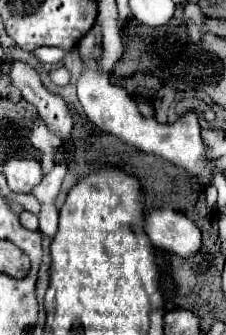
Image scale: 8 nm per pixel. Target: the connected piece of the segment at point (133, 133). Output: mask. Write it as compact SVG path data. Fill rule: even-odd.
M91 29L89 35L81 37L81 41L77 43L79 49L79 57L83 61L83 71L77 83L77 95L79 95L79 103L83 105L85 115L103 131L119 137L121 141L125 141L127 145L137 147L139 151L145 153L153 153L163 157L165 161L175 163L177 167L187 169L193 177L209 163L207 159L203 159L205 153L205 145L201 143L201 127L199 127L199 117L195 111L185 113L179 121L175 121L173 125L161 125L157 123L153 117L143 117L137 109L137 103L127 95L127 91L123 87L113 87L109 83L109 73L99 69L99 59L103 55L103 45L99 43L95 31Z

